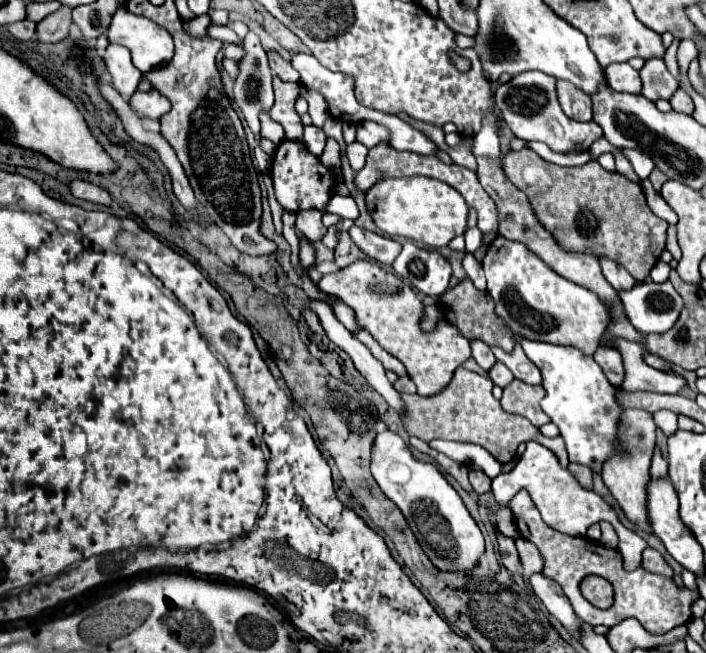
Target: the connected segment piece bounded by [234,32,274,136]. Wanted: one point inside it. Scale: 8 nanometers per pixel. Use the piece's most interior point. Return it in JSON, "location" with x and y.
{"location":[253,88]}

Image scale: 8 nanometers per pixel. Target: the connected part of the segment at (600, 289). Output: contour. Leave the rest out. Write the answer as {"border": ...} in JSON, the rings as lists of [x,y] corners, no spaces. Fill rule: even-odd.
{"border":[[[476,158],[476,160],[478,160],[478,170],[476,170],[478,180],[480,180],[482,188],[488,192],[488,196],[496,202],[496,208],[498,208],[498,234],[502,234],[506,240],[524,242],[532,252],[536,252],[536,256],[540,256],[544,262],[548,262],[548,266],[552,266],[552,270],[556,270],[560,276],[564,276],[580,286],[588,286],[592,292],[600,294],[600,298],[604,298],[604,302],[608,302],[608,306],[616,306],[616,290],[608,284],[604,274],[600,274],[598,258],[592,254],[568,252],[556,242],[556,238],[536,218],[526,194],[520,192],[506,178],[502,160],[488,160],[488,158]]]}

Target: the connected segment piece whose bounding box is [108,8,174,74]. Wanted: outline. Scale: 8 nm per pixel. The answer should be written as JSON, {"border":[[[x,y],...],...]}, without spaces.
{"border":[[[124,8],[114,14],[112,26],[108,28],[108,40],[110,44],[130,48],[134,66],[144,74],[160,64],[168,64],[174,56],[174,40],[166,28],[150,18],[132,16]]]}

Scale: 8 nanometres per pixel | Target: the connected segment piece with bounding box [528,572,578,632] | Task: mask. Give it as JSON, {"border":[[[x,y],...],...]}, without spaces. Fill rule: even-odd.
{"border":[[[536,572],[536,574],[530,574],[528,578],[534,594],[544,602],[544,606],[548,608],[548,612],[552,616],[556,616],[564,628],[568,628],[570,632],[576,632],[576,614],[568,602],[568,598],[564,596],[564,592],[560,590],[560,586],[556,582],[552,582],[550,578],[546,578],[542,572]]]}

